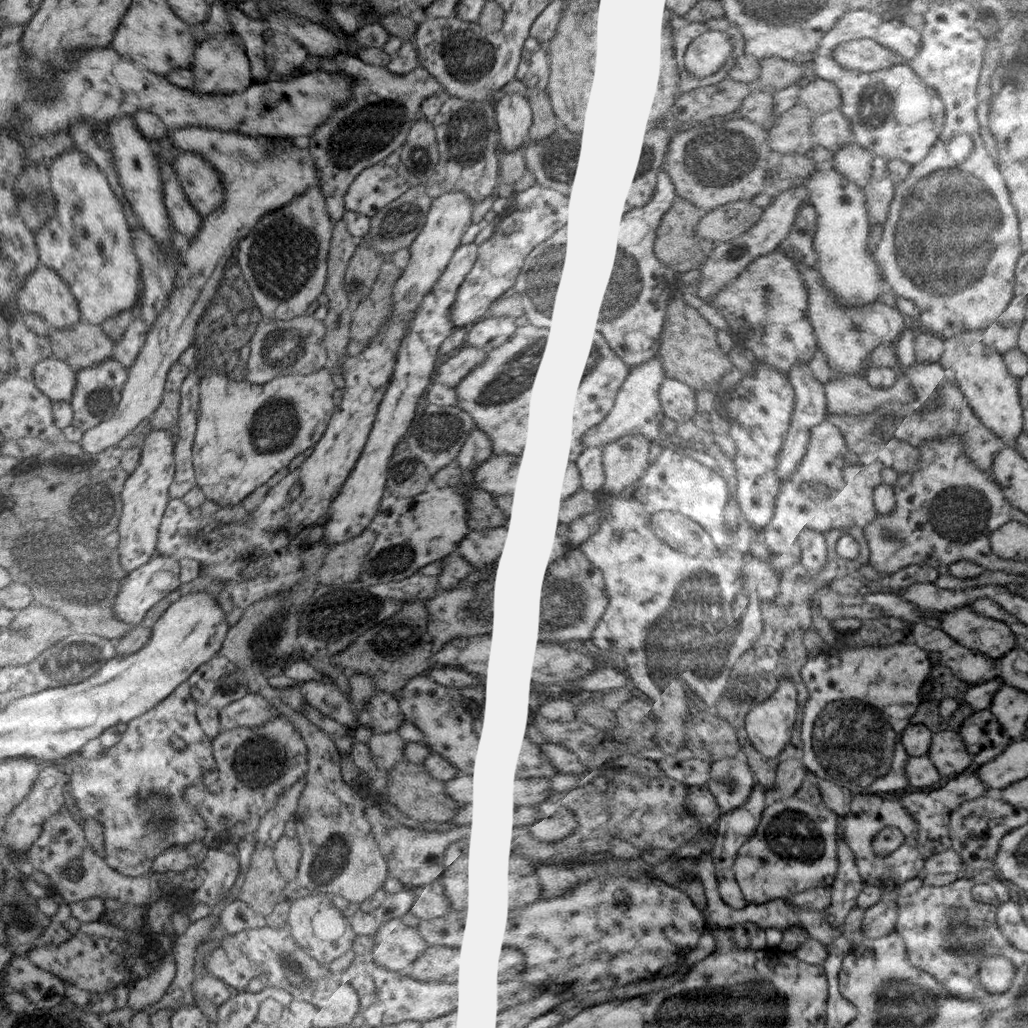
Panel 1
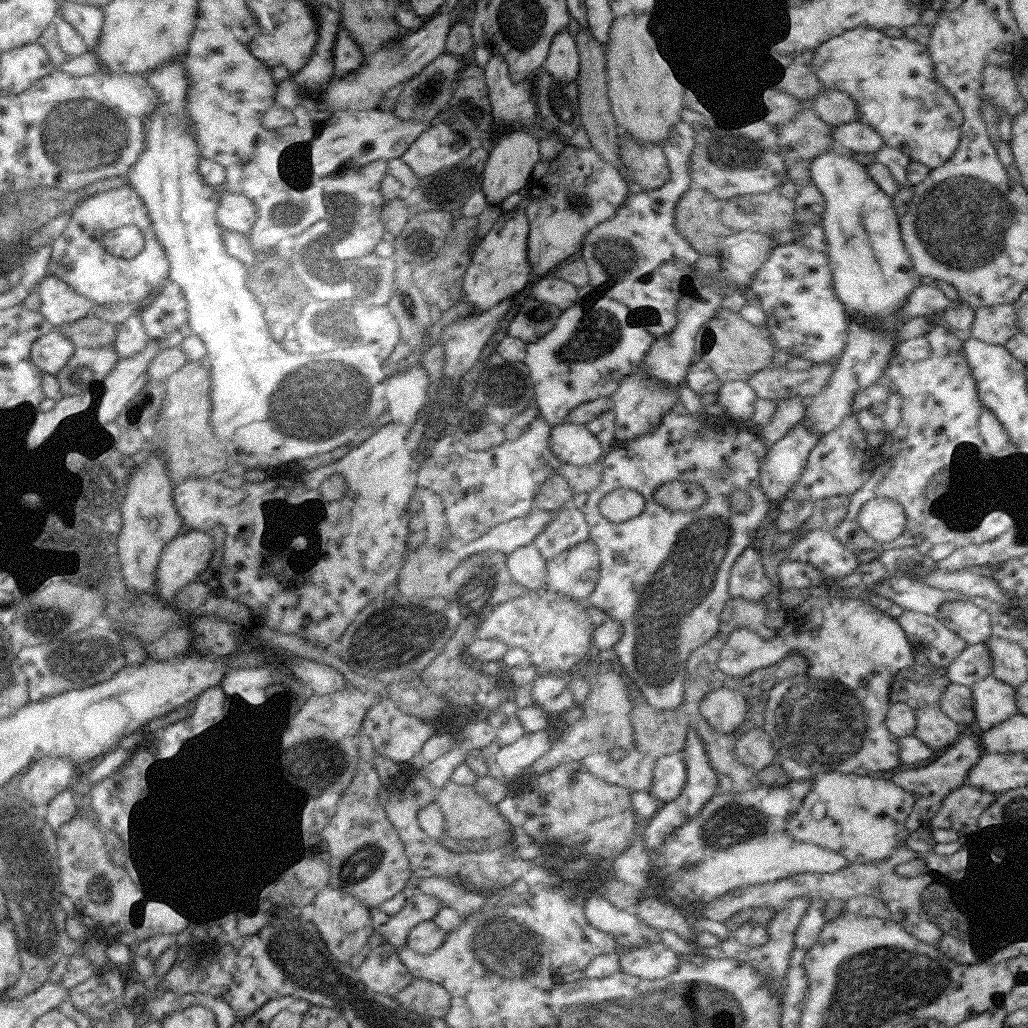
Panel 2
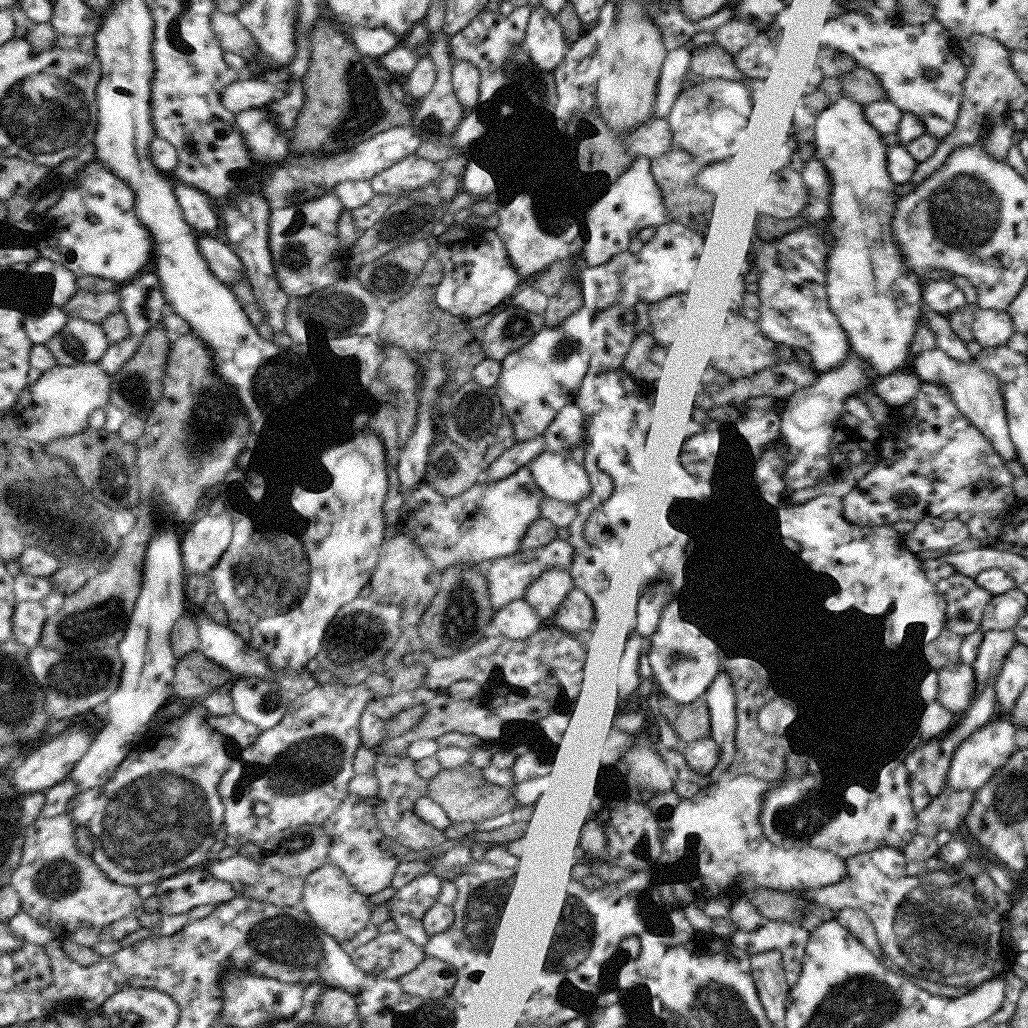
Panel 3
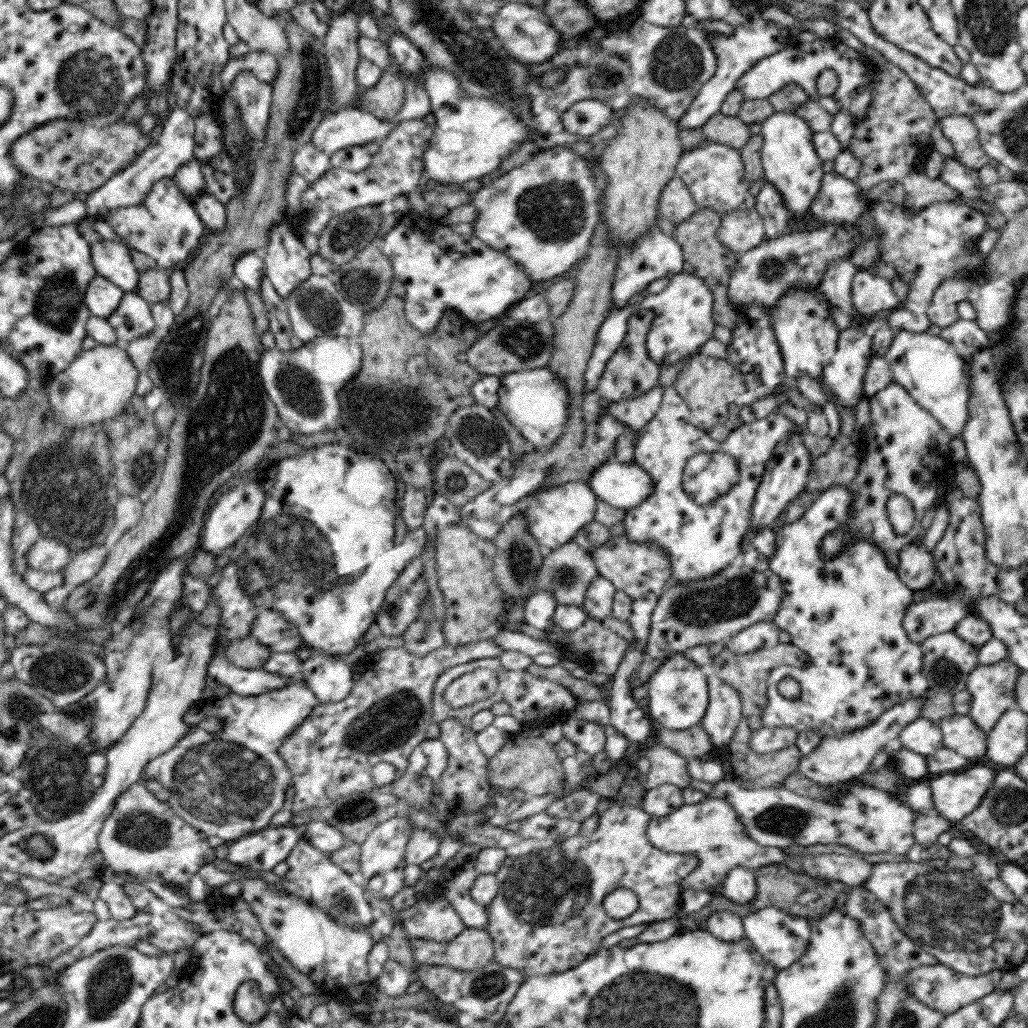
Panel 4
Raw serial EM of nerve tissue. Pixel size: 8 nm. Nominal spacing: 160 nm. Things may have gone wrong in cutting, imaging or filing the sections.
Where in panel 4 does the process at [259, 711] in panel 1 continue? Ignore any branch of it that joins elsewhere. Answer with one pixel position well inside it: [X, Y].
[243, 682]

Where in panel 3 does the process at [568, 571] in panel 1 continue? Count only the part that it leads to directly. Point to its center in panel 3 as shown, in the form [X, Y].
[576, 614]

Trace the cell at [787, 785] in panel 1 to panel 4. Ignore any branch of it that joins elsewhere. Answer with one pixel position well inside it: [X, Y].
[768, 739]

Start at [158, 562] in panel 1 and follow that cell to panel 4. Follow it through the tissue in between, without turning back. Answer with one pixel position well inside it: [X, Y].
[233, 516]

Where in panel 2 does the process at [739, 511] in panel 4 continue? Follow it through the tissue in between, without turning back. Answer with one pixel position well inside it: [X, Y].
[667, 578]

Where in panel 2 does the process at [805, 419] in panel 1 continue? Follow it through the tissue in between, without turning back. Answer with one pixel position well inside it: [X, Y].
[782, 468]

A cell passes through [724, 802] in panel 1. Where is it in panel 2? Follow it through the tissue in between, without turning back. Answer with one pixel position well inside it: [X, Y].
[670, 772]

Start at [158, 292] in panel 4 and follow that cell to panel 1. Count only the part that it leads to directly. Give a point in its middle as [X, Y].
[85, 346]

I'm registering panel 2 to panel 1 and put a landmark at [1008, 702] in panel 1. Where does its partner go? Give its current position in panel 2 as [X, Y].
[980, 681]

